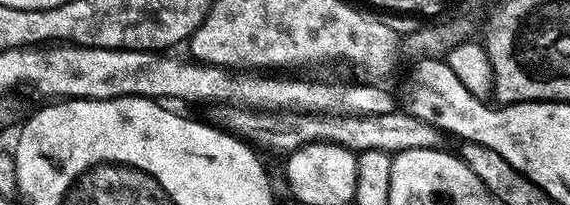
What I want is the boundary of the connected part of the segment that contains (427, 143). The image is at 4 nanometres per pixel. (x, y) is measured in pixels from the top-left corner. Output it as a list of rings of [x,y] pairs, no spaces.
[[[401,110],[385,114],[345,115],[328,113],[326,115],[300,115],[295,112],[280,115],[279,120],[267,118],[263,122],[266,129],[263,138],[266,144],[289,154],[310,142],[326,141],[345,147],[352,153],[361,151],[379,150],[396,154],[405,150],[429,150],[444,145],[444,133],[427,122],[420,121]]]

